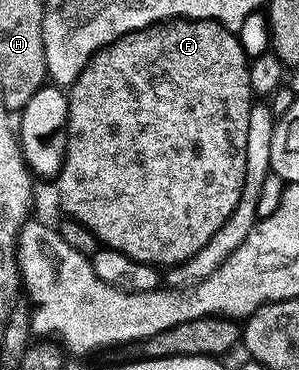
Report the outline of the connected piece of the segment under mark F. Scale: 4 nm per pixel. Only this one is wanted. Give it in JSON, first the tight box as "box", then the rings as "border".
{"box":[56,22,256,268],"border":[[[163,22],[160,26],[137,30],[136,33],[104,47],[68,90],[70,122],[66,126],[66,159],[64,168],[56,179],[63,212],[68,217],[75,218],[80,225],[87,226],[102,241],[101,245],[105,249],[120,252],[133,262],[143,262],[145,266],[155,268],[181,268],[187,262],[193,262],[200,251],[208,248],[216,232],[220,232],[224,224],[228,224],[228,216],[236,212],[236,204],[240,204],[240,196],[244,192],[248,172],[248,124],[250,113],[256,104],[250,79],[251,63],[237,33],[218,22]]]}

